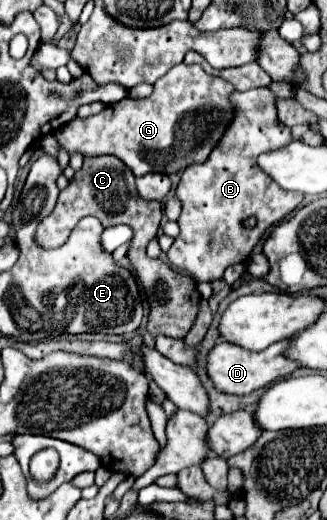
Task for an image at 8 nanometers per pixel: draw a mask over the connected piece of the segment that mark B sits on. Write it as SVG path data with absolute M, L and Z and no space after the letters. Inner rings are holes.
M253 88L247 92L233 92L231 104L235 116L227 126L221 140L203 164L191 164L185 168L177 186L177 198L183 204L183 212L177 220L181 232L167 252L173 266L191 272L197 282L213 282L223 278L227 266L243 262L263 232L289 216L303 200L299 192L287 192L279 188L265 172L257 166L257 156L283 148L291 142L291 130L279 124L277 118L277 94L269 88ZM255 216L257 226L247 230L243 220Z

